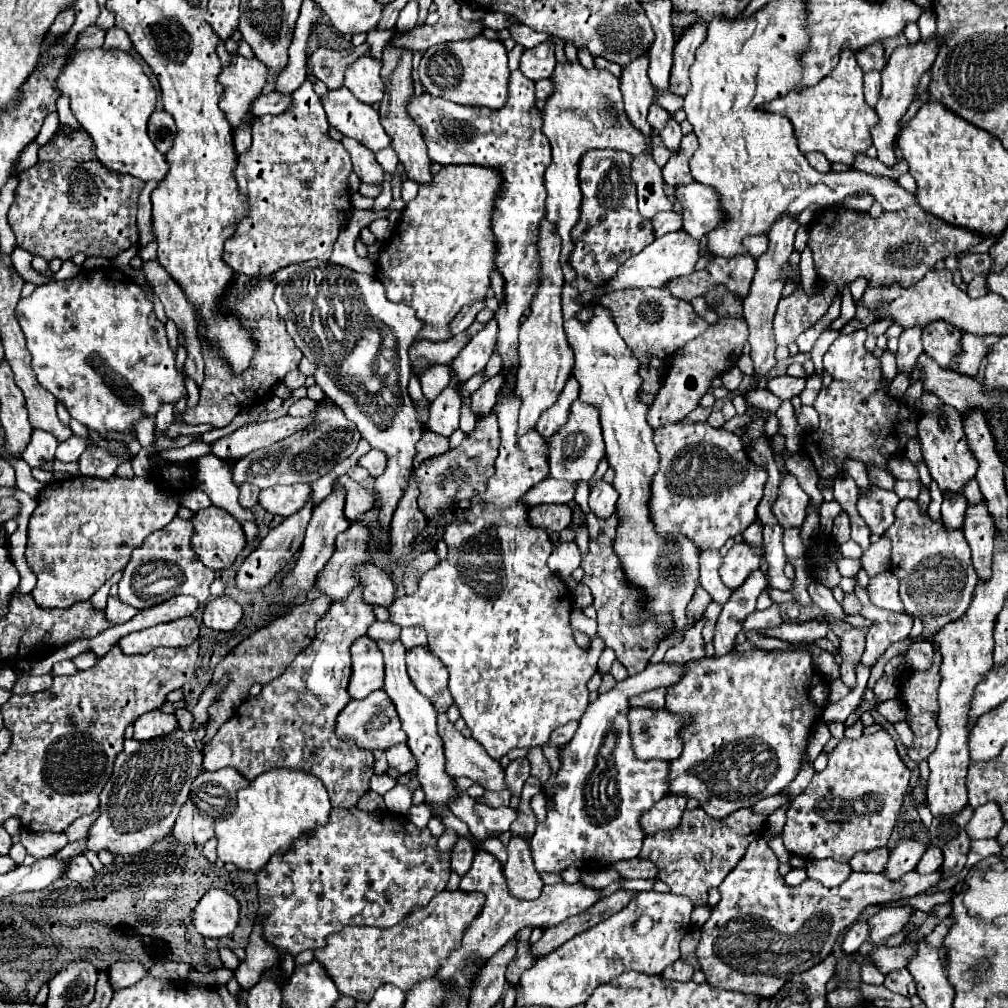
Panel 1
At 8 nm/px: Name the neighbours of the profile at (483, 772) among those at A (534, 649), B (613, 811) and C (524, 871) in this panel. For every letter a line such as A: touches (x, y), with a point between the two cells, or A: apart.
A: touches (485, 749)
B: apart
C: apart

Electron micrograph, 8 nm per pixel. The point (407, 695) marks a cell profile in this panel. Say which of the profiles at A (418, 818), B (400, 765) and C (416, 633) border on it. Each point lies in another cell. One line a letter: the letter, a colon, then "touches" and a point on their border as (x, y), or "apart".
A: touches (429, 808)
B: touches (412, 754)
C: touches (403, 645)

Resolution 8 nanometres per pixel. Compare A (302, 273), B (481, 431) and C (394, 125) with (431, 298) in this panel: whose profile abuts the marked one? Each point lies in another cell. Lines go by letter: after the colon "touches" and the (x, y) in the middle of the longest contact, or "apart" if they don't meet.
A: touches (401, 302)
B: apart
C: touches (427, 182)

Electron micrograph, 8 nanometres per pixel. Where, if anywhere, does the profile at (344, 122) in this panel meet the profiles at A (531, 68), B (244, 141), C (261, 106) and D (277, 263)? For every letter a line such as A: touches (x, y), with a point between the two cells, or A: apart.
A: apart
B: apart
C: apart
D: touches (324, 113)

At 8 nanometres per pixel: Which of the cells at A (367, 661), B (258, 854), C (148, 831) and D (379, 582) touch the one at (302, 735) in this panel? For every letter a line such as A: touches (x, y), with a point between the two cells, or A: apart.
A: touches (351, 666)
B: touches (299, 769)
C: touches (202, 759)
D: touches (363, 596)

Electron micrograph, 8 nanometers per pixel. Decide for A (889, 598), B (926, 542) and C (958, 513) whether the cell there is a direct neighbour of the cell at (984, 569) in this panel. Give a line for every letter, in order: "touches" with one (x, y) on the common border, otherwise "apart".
A: apart
B: touches (971, 554)
C: touches (964, 517)

